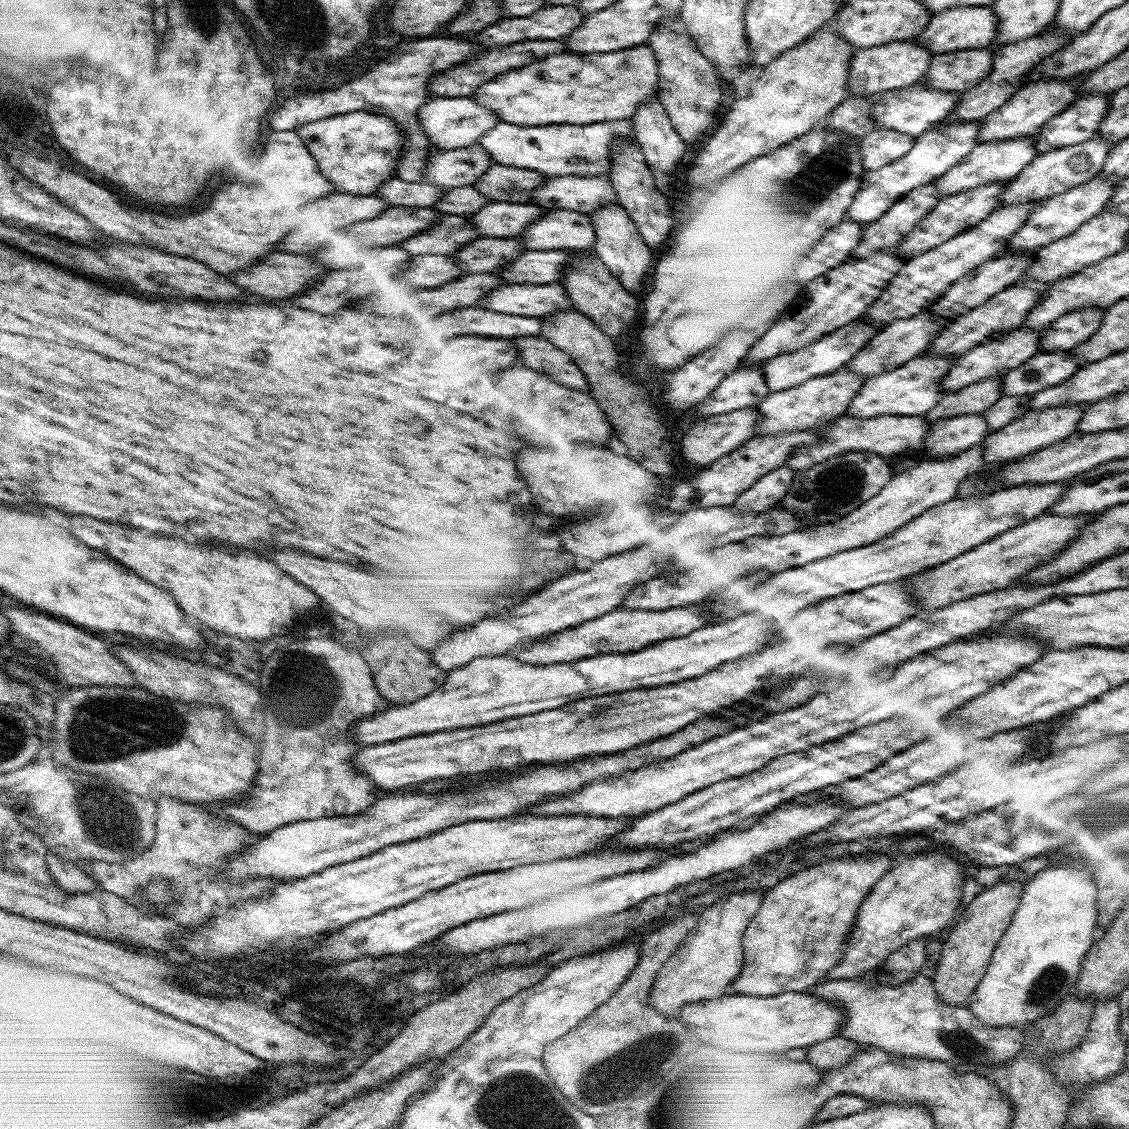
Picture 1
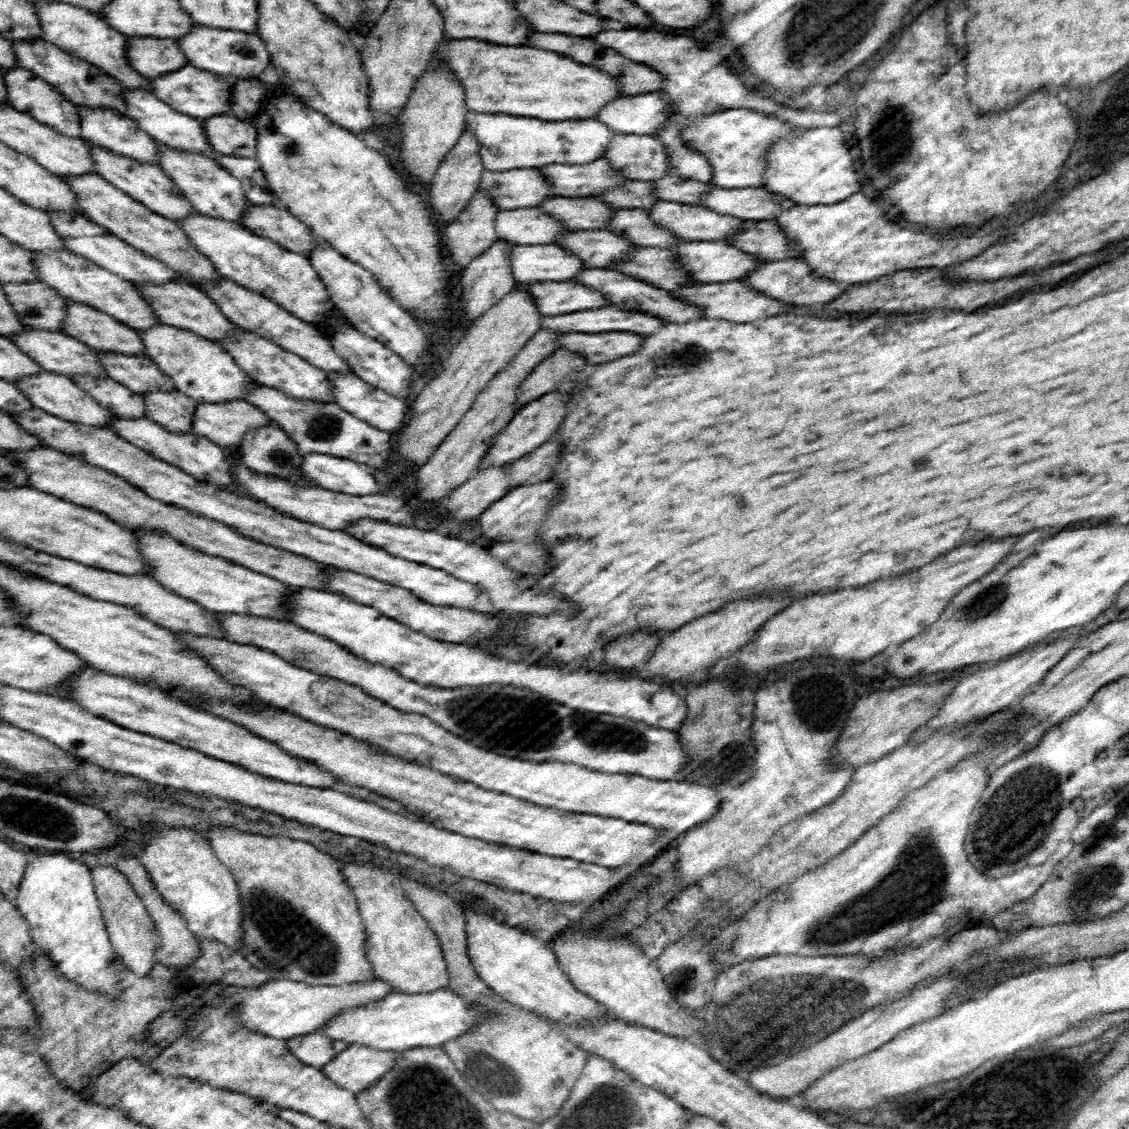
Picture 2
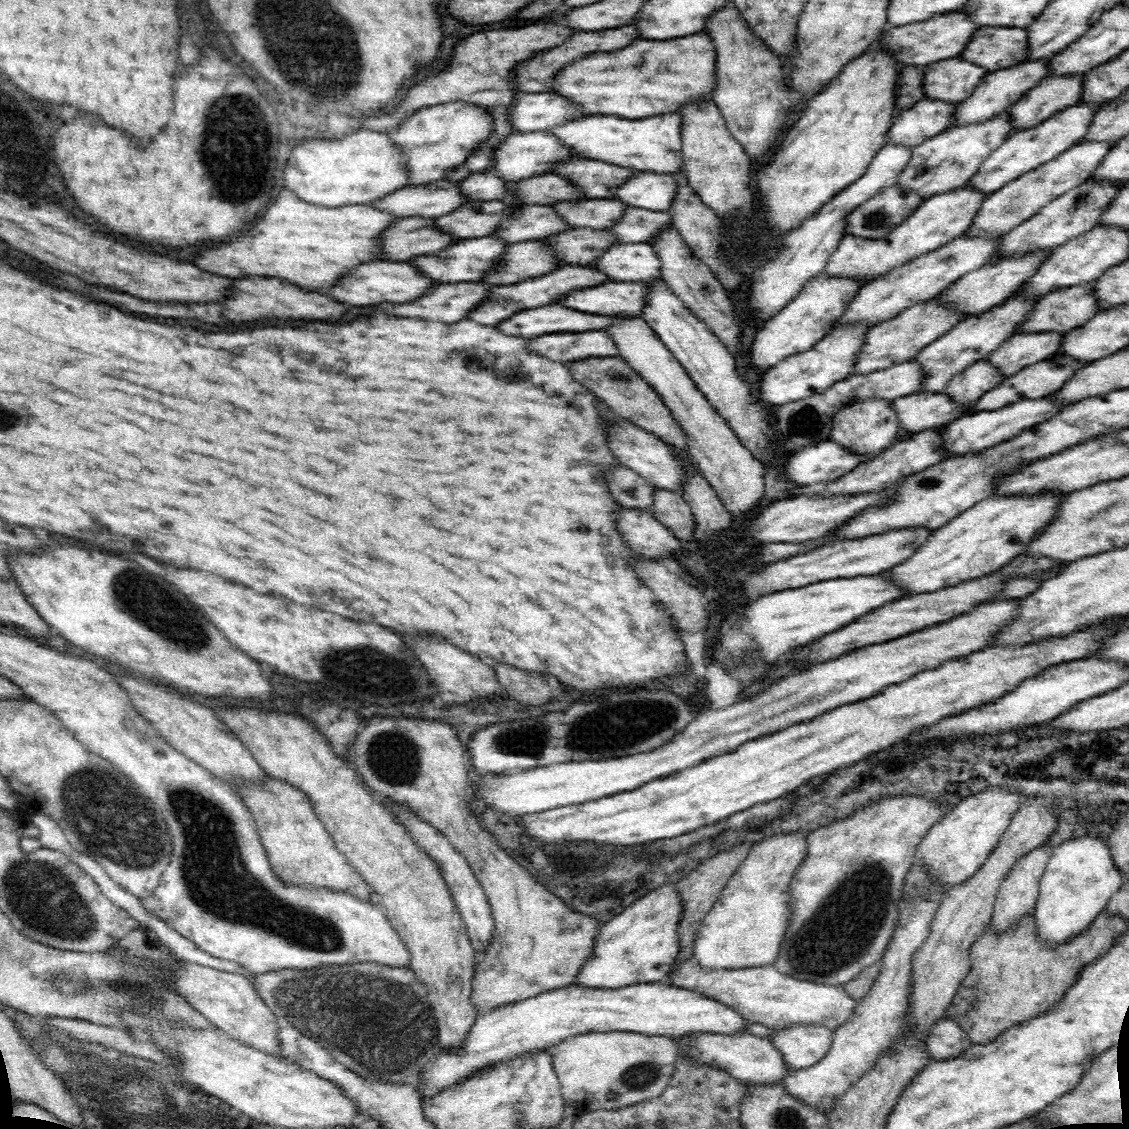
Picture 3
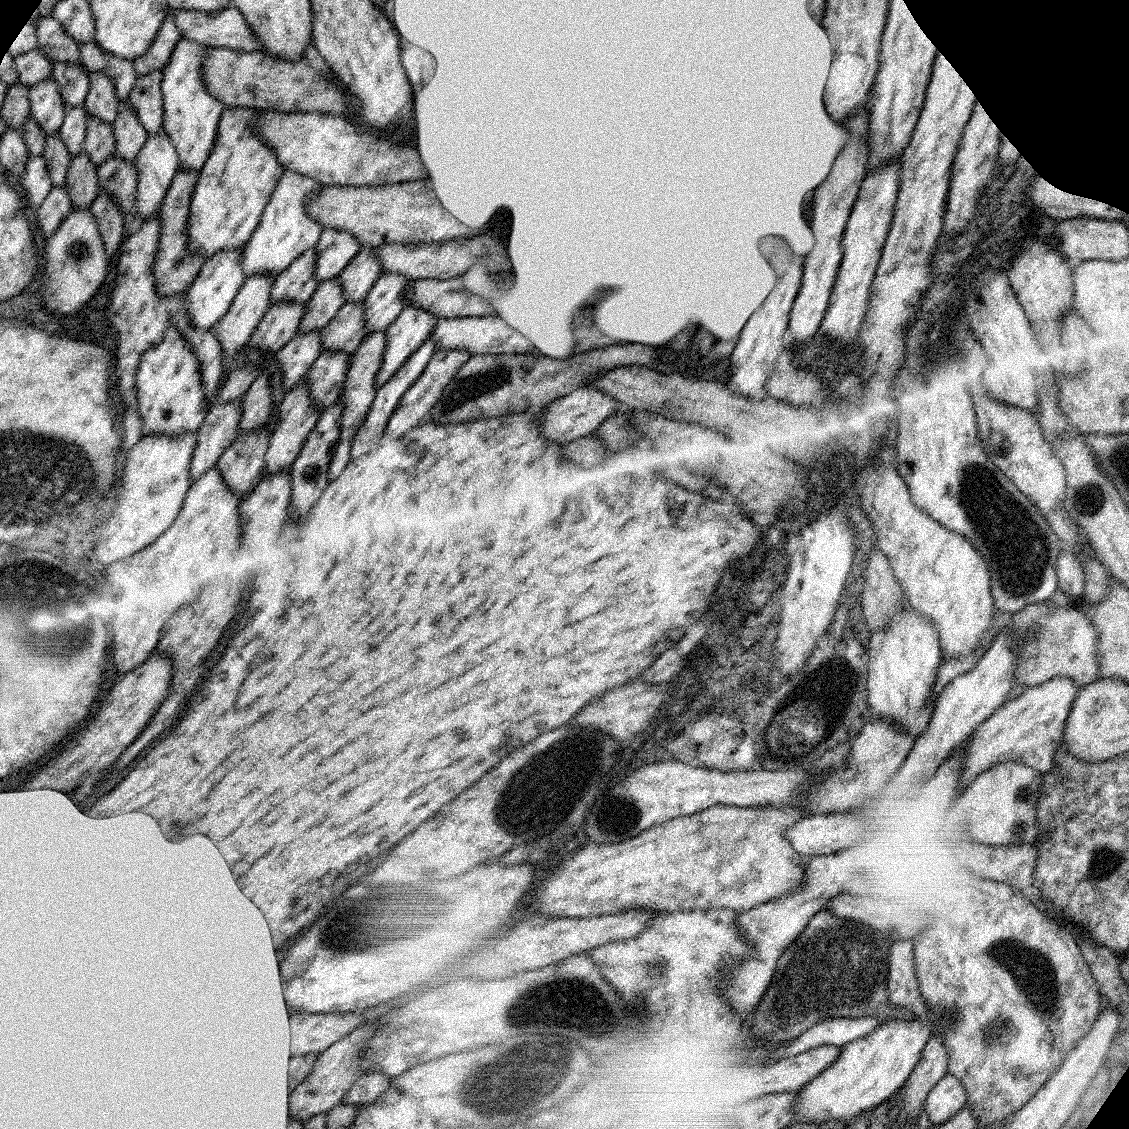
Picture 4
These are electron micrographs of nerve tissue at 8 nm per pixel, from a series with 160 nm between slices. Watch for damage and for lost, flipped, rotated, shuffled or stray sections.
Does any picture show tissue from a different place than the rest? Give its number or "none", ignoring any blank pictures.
none

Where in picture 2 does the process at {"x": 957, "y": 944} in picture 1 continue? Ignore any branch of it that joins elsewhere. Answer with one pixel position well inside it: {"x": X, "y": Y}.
{"x": 134, "y": 936}

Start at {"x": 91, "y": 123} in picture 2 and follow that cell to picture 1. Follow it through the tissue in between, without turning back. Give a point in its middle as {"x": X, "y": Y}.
{"x": 999, "y": 162}

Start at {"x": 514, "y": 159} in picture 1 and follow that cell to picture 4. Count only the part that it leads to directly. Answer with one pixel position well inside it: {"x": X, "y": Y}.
{"x": 287, "y": 232}

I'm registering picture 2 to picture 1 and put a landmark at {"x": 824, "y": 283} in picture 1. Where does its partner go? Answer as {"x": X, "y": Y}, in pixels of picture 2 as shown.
{"x": 309, "y": 279}

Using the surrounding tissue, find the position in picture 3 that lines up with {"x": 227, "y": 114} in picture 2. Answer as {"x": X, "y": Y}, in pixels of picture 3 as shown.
{"x": 901, "y": 114}

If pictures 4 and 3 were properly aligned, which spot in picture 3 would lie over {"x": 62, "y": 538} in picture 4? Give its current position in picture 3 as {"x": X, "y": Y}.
{"x": 294, "y": 131}

